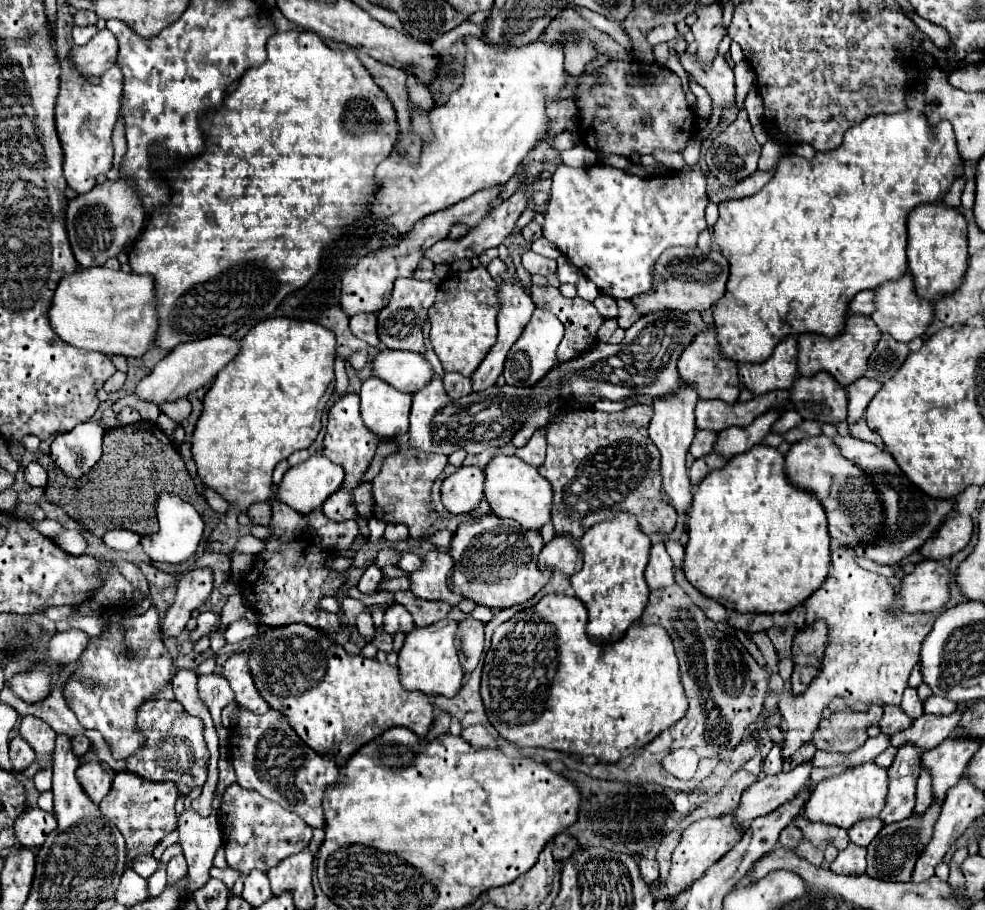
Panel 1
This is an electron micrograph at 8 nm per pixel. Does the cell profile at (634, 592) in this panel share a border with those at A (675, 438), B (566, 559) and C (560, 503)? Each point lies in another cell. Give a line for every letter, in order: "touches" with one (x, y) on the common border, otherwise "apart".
A: apart
B: touches (581, 558)
C: touches (612, 518)

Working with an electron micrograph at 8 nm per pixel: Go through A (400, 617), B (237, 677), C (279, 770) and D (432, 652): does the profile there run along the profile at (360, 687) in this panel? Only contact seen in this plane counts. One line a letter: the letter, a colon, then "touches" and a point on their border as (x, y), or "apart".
A: apart
B: touches (253, 681)
C: touches (303, 740)
D: touches (408, 688)

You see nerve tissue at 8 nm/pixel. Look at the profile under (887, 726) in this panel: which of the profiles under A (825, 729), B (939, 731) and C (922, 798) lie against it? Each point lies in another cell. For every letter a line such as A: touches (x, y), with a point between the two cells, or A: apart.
A: touches (881, 715)
B: touches (903, 729)
C: apart

